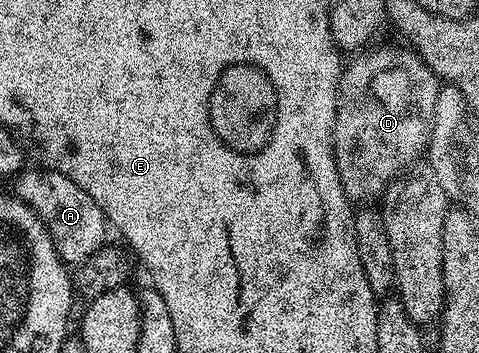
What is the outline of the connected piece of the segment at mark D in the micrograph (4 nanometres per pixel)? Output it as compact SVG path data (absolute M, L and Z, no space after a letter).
M401 45L402 47L374 47L371 46L369 49L363 50L361 53L355 54L353 56L354 59L350 64L345 64L344 70L341 72L339 81L338 81L338 108L336 109L336 117L334 118L334 160L336 161L336 169L340 173L340 177L342 178L342 188L344 189L344 193L346 194L347 199L351 201L357 201L357 199L366 199L362 201L370 201L373 195L381 196L383 192L385 192L386 188L390 186L391 183L395 182L409 168L411 165L409 163L414 163L418 159L418 154L425 152L427 150L428 144L430 142L430 127L434 123L434 114L436 113L436 97L438 96L438 88L440 86L440 80L437 75L434 74L434 70L426 64L423 59L418 56L417 51L411 49L409 46Z

